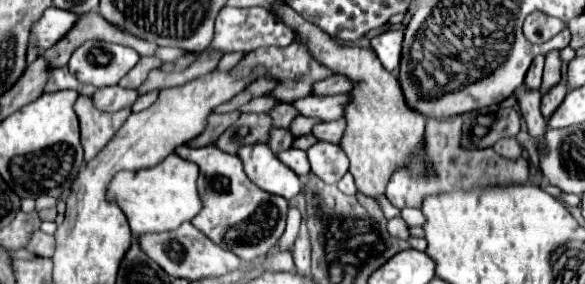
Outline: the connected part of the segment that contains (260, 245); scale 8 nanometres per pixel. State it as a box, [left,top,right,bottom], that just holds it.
[176,146,288,262]

